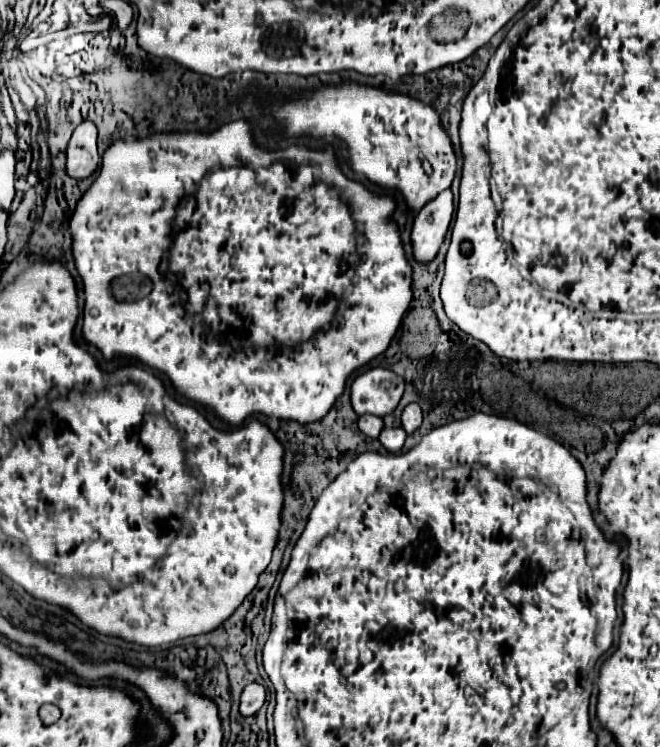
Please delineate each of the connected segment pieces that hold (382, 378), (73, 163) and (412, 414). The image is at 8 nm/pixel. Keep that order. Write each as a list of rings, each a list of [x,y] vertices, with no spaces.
[[[370,367],[354,377],[350,385],[350,403],[358,415],[390,415],[404,393],[402,377],[384,367]]]
[[[82,121],[70,143],[68,143],[68,161],[66,161],[66,173],[72,179],[86,179],[90,177],[98,165],[100,155],[96,151],[96,125],[92,121]]]
[[[410,403],[404,407],[402,411],[402,427],[404,431],[410,435],[412,431],[416,431],[422,423],[422,409],[418,407],[418,403]]]

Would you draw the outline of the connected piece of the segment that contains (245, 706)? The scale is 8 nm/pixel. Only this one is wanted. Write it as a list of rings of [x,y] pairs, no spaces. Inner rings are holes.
[[[258,683],[246,685],[242,691],[242,697],[240,697],[240,713],[244,717],[254,715],[264,705],[264,699],[266,699],[266,689],[262,685],[258,685]]]

